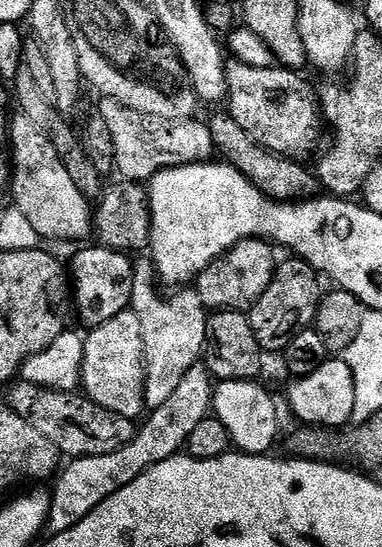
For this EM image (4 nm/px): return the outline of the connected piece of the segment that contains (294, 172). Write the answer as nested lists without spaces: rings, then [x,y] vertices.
[[[222,112],[208,121],[209,133],[216,155],[233,168],[239,170],[265,196],[282,202],[310,199],[321,190],[316,175],[303,166],[304,163],[289,157],[275,155],[257,145],[228,113]]]

